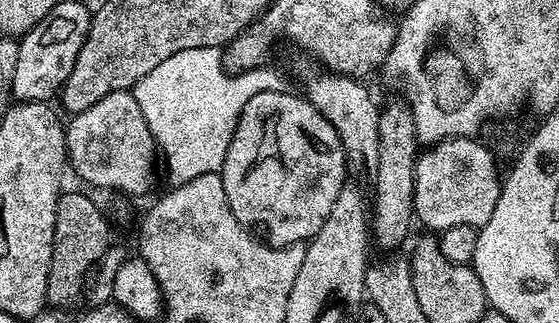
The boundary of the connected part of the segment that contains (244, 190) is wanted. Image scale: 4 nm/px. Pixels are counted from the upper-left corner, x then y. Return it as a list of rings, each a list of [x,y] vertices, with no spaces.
[[[273,89],[248,99],[248,107],[244,107],[236,123],[228,155],[220,170],[232,215],[236,215],[241,225],[253,230],[266,244],[275,247],[306,243],[317,235],[328,219],[328,211],[332,211],[332,203],[336,203],[336,195],[340,195],[348,181],[348,154],[336,127],[332,127],[309,99],[290,92]]]

